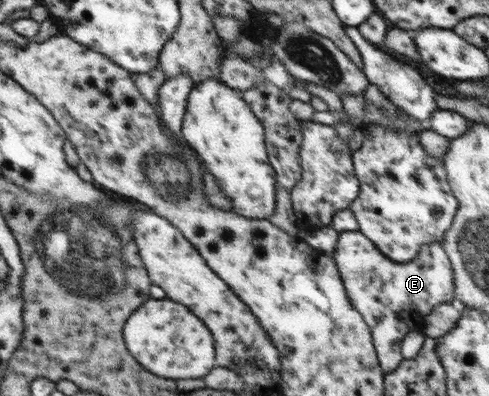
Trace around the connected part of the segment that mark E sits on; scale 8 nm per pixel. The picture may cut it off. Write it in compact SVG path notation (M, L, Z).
M349 230L338 233L331 256L335 259L336 268L343 279L349 300L371 330L372 345L376 347L381 370L385 370L385 374L393 372L393 369L403 361L400 344L405 335L415 330L423 332L425 317L429 316L437 304L453 303L452 293L455 292L455 280L453 280L453 269L447 254L439 242L433 242L421 247L419 255L411 261L394 262L391 258L385 257L364 234L357 230Z

